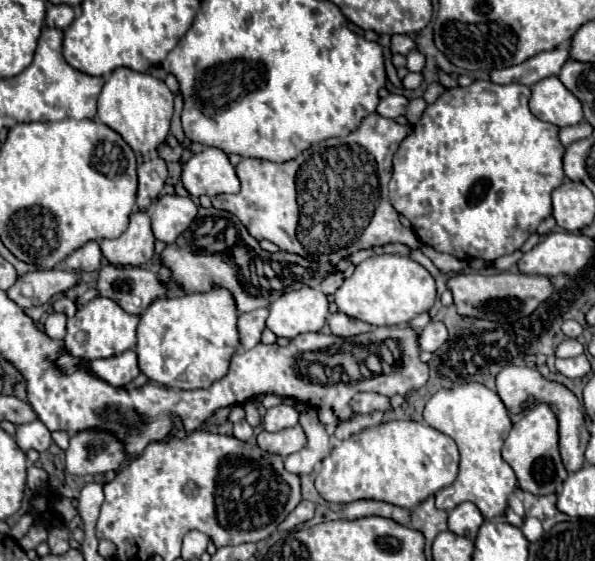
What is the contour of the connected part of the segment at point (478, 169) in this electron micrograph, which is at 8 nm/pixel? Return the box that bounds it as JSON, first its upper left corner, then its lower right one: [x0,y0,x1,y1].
[389,81,565,263]

